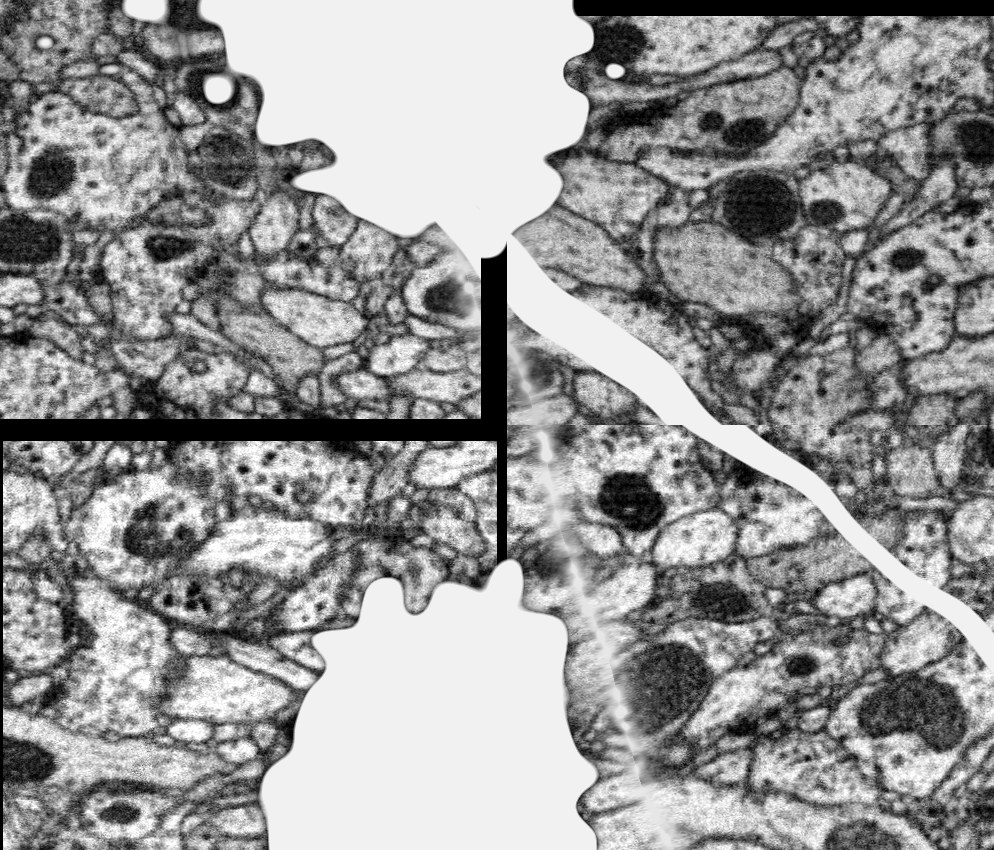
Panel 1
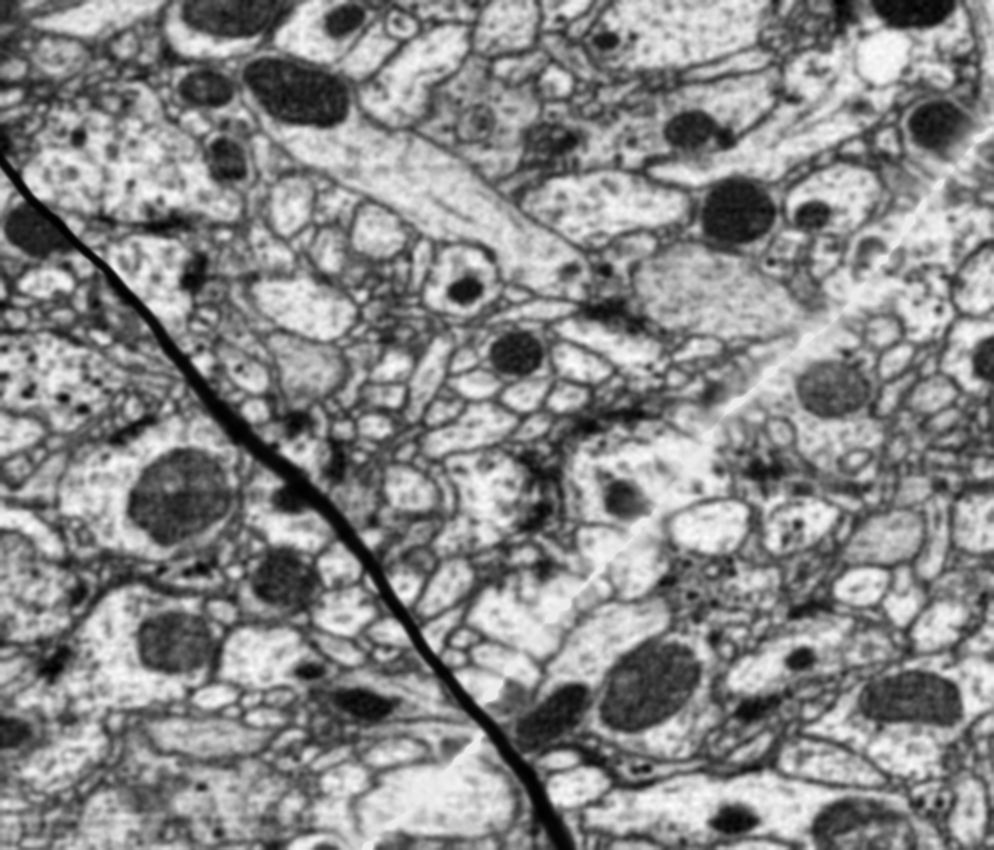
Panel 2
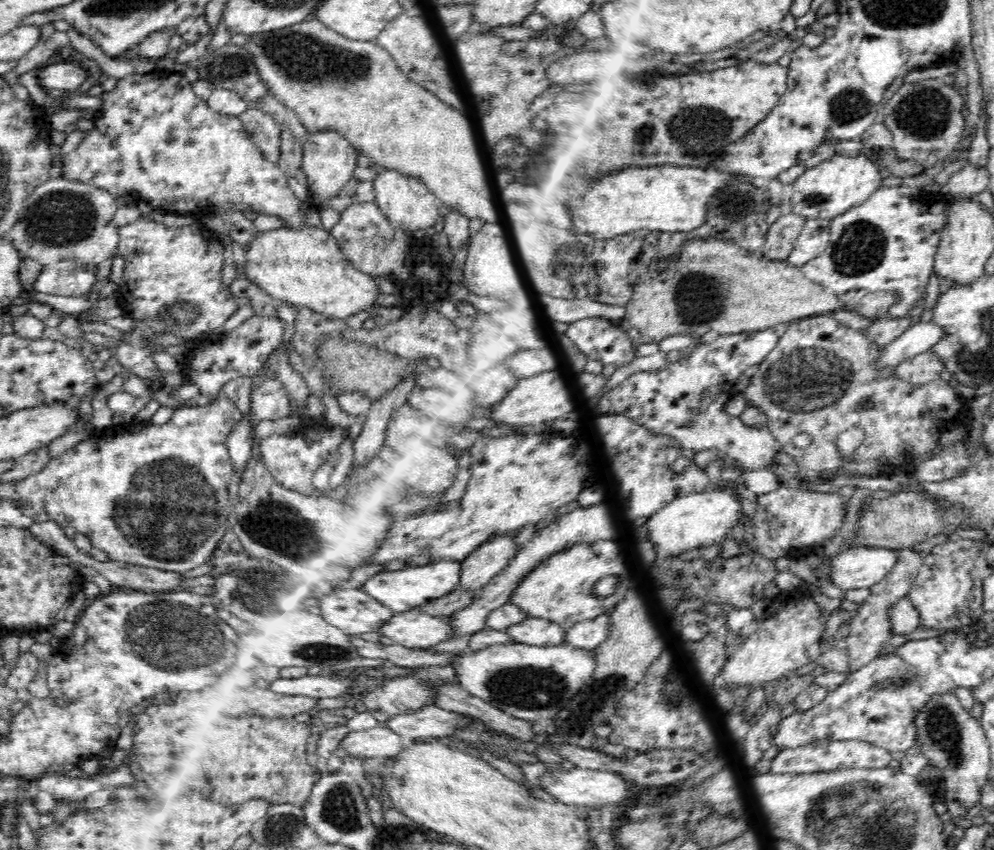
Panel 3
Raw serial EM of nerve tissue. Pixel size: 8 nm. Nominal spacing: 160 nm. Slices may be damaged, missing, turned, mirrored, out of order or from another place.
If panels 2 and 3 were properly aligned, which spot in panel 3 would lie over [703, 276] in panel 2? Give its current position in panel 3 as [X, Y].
[692, 272]

